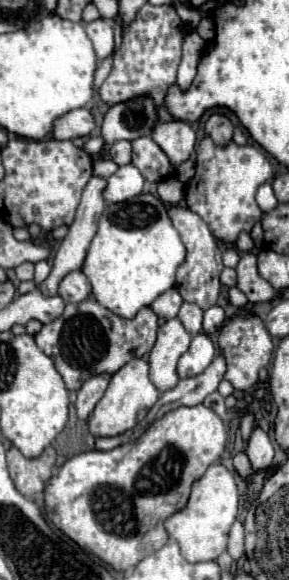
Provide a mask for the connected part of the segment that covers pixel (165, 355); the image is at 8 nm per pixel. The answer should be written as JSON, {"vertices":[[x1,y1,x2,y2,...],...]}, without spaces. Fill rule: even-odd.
{"vertices":[[178,317,168,319,158,327,156,345,150,351,150,379,160,391,168,391,178,383,176,363,188,351,192,335,184,329]]}

